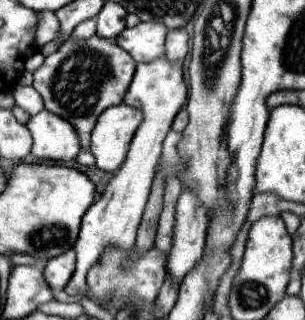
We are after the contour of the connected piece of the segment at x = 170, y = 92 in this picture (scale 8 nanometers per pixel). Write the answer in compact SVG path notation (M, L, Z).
M166 57L156 59L152 63L140 63L136 67L134 79L124 95L124 103L138 107L144 113L144 119L130 141L130 149L126 153L124 163L114 173L114 177L108 181L108 185L102 191L102 195L98 197L98 201L94 201L90 205L90 209L86 211L86 215L82 217L80 237L74 245L78 263L76 263L74 277L70 279L68 287L64 289L70 297L78 297L78 293L84 291L86 273L100 259L104 247L118 245L118 247L128 249L134 245L136 229L140 225L140 219L142 219L142 213L144 213L144 207L146 207L146 201L150 195L150 185L152 185L152 179L156 173L156 165L162 155L164 137L166 137L176 113L186 103L186 91L188 89L186 89L184 77L182 77L182 65L170 63Z

